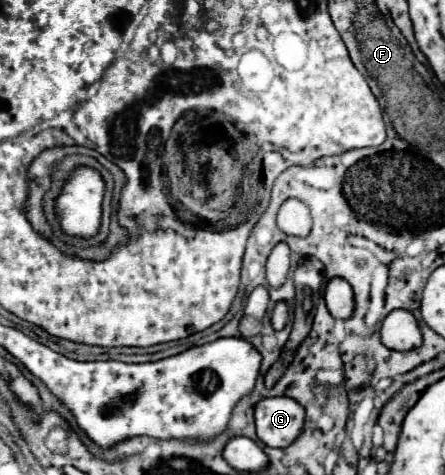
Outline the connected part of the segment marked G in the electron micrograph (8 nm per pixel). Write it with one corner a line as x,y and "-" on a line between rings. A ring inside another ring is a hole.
265,397
255,405
257,437
267,447
289,447
303,431
305,411
289,397

